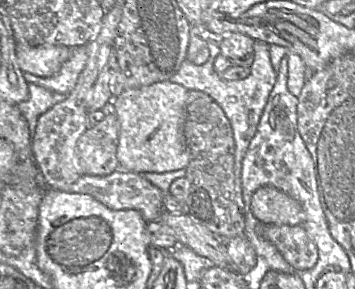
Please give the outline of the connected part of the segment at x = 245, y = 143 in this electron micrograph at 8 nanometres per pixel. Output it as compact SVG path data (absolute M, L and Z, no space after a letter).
M220 37L207 38L208 49L210 52L208 60L201 65L197 65L187 58L182 62L181 67L175 75L170 78L173 83L181 84L188 90L199 90L208 94L222 108L230 121L235 149L234 161L234 184L235 202L240 210L244 210L242 194L242 162L248 150L249 144L254 137L260 117L268 101L270 92L277 79L277 73L273 69L270 60L270 44L263 41L254 42L254 60L250 67L250 74L242 80L227 81L215 71L214 62L221 53L219 46Z

